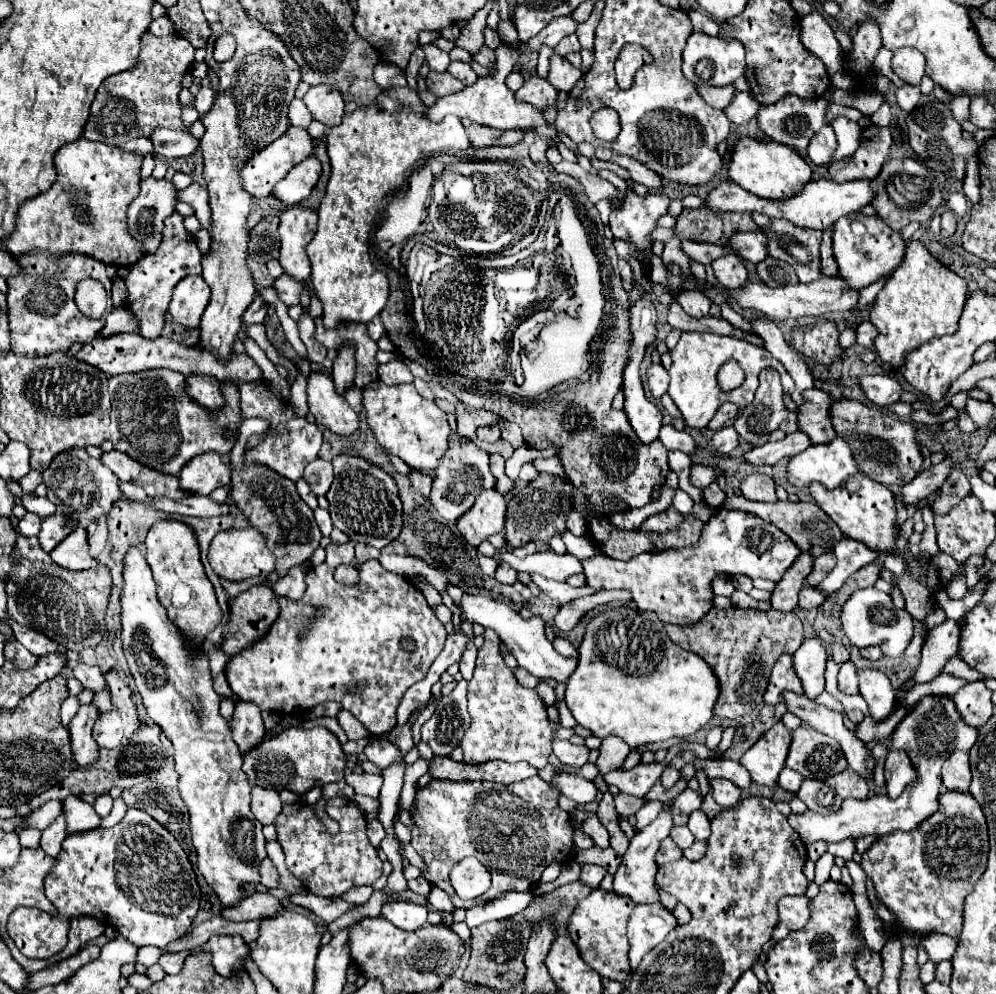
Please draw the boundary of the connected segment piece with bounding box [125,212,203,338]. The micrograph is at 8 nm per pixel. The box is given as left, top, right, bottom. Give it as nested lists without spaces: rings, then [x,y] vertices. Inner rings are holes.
[[[173,212],[169,216],[169,220],[165,220],[165,232],[163,232],[163,240],[161,240],[159,250],[155,254],[143,256],[139,262],[135,262],[131,266],[131,274],[125,278],[125,284],[129,290],[127,306],[135,312],[137,320],[141,322],[141,328],[137,330],[141,336],[157,338],[161,334],[163,322],[165,322],[163,316],[167,312],[173,288],[185,276],[201,274],[201,260],[203,260],[203,254],[197,248],[195,238],[185,230],[183,216],[179,212]]]

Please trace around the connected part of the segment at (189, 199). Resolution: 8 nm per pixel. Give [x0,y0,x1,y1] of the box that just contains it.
[179,182,213,234]

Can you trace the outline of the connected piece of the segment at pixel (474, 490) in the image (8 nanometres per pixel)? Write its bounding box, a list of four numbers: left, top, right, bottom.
[429,430,497,520]

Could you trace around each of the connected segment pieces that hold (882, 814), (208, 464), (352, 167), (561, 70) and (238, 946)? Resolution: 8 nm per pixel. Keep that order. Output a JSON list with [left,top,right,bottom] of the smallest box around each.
[[789,696,977,844],[179,452,231,494],[307,88,469,328],[551,54,583,92],[193,934,249,976]]

